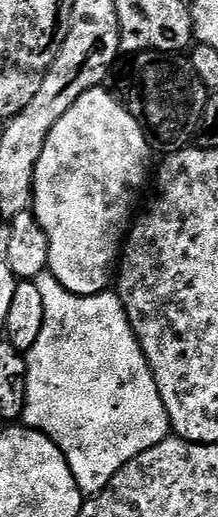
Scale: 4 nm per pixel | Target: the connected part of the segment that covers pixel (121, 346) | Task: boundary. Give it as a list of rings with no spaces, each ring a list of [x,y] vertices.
[[[49,272],[33,281],[36,288],[40,288],[40,297],[44,300],[44,328],[40,328],[36,344],[25,351],[28,376],[21,421],[29,429],[48,436],[48,440],[60,448],[83,495],[93,496],[110,485],[110,478],[116,476],[128,460],[171,437],[168,412],[164,408],[164,400],[160,400],[148,360],[117,293],[73,294]]]

